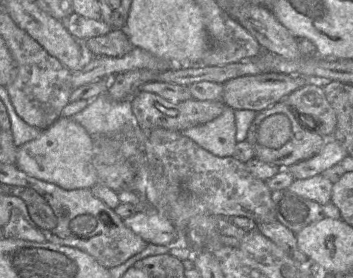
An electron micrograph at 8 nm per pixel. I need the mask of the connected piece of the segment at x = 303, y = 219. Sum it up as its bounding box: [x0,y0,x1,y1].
[271,189,325,234]

